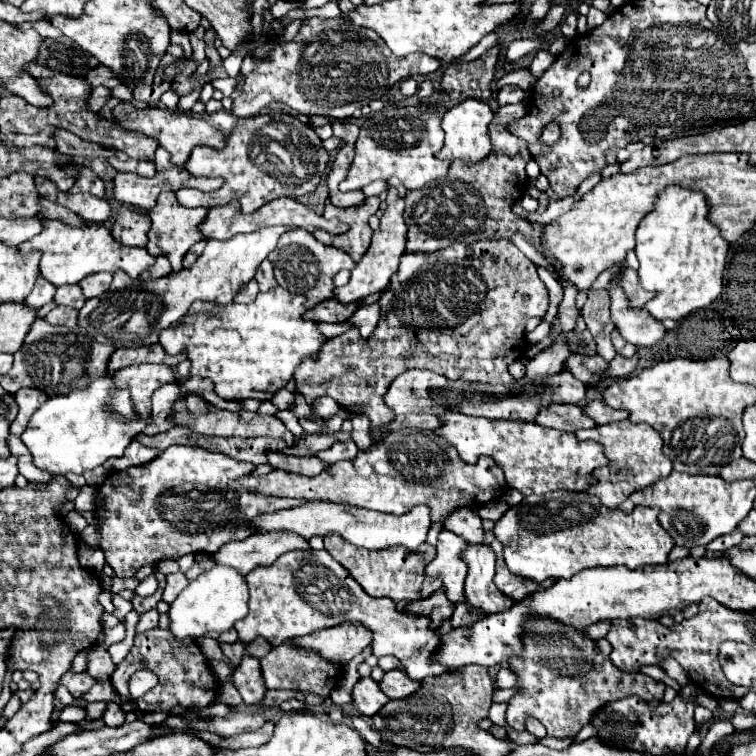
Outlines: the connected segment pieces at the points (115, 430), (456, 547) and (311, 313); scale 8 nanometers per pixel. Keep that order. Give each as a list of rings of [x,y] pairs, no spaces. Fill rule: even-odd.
[[[103,375],[91,381],[85,389],[49,397],[31,417],[21,441],[29,447],[39,469],[53,475],[83,473],[103,465],[109,457],[121,457],[133,437],[139,435],[145,426],[137,419],[129,391],[117,389],[111,375]]]
[[[443,529],[437,541],[437,557],[427,565],[425,573],[431,577],[441,577],[443,587],[449,593],[449,601],[463,603],[463,581],[467,575],[467,565],[461,559],[461,551],[465,551],[467,541],[459,535]]]
[[[329,299],[329,301],[323,301],[321,305],[309,309],[305,313],[305,317],[309,317],[309,321],[325,321],[325,323],[345,323],[349,321],[349,317],[357,311],[359,303],[349,303],[349,305],[343,305],[335,299]]]

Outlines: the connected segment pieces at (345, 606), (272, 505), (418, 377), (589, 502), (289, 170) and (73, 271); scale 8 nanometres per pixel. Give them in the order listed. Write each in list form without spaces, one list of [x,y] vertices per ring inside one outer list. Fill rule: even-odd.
[[[327,551],[311,553],[285,553],[271,567],[255,569],[247,575],[249,583],[249,613],[235,623],[241,643],[251,643],[255,637],[267,639],[273,647],[287,639],[295,639],[317,629],[327,629],[343,621],[363,623],[373,631],[373,655],[397,657],[409,677],[425,681],[429,677],[441,677],[455,673],[457,669],[433,661],[441,647],[441,635],[431,627],[427,617],[417,617],[397,609],[397,603],[389,597],[373,599],[363,587],[349,575],[349,571],[337,563]]]
[[[173,445],[161,451],[149,465],[139,465],[137,469],[125,469],[125,473],[113,473],[97,491],[95,517],[101,533],[99,547],[105,553],[105,561],[113,567],[119,577],[133,577],[143,565],[159,563],[161,559],[179,559],[185,553],[217,553],[221,545],[235,539],[245,539],[255,531],[249,523],[263,513],[273,513],[279,509],[291,509],[303,505],[301,499],[289,497],[269,497],[257,491],[249,491],[237,483],[239,477],[251,475],[253,463],[239,461],[225,453],[211,453],[201,447]]]
[[[563,363],[561,371],[551,375],[545,383],[525,385],[523,381],[517,381],[513,387],[503,385],[485,385],[475,381],[451,381],[443,375],[431,373],[431,371],[405,371],[401,373],[389,387],[385,395],[385,403],[397,413],[433,413],[441,415],[445,409],[455,409],[465,415],[473,417],[487,417],[487,419],[507,419],[507,421],[535,421],[541,405],[553,405],[553,403],[581,403],[585,399],[587,385],[575,379],[567,365]]]
[[[571,491],[525,497],[517,507],[511,507],[497,521],[493,535],[503,543],[503,559],[507,567],[513,573],[529,577],[537,583],[543,583],[545,579],[561,579],[561,577],[567,579],[589,567],[625,565],[629,569],[639,569],[645,565],[663,565],[667,563],[671,549],[675,547],[675,541],[661,527],[657,519],[657,509],[635,507],[631,515],[625,515],[619,509],[609,509],[599,501],[593,501],[587,493],[571,493]]]
[[[261,113],[255,117],[239,119],[223,149],[193,149],[189,161],[185,163],[185,169],[193,177],[223,177],[227,183],[231,183],[233,198],[225,190],[230,187],[224,183],[213,193],[223,199],[224,204],[237,199],[243,213],[253,213],[273,197],[289,195],[295,199],[313,193],[321,179],[327,175],[327,165],[329,153],[323,149],[321,139],[311,125],[305,125],[293,115],[285,113]]]
[[[41,219],[41,221],[45,221],[45,229],[37,237],[29,239],[27,243],[21,243],[19,249],[21,249],[21,253],[31,253],[33,249],[39,249],[43,253],[41,265],[39,265],[41,275],[57,287],[79,283],[83,277],[87,277],[91,273],[99,273],[99,271],[115,273],[117,269],[123,269],[125,273],[129,273],[129,277],[137,279],[141,275],[141,271],[145,271],[147,267],[153,265],[153,257],[147,253],[147,249],[121,245],[119,241],[115,241],[111,237],[111,233],[105,225],[87,225],[85,223],[81,227],[71,227],[57,219]]]

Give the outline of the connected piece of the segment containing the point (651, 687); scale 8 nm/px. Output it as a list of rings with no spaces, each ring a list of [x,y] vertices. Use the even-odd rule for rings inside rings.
[[[537,613],[525,615],[521,641],[523,641],[523,651],[519,655],[509,657],[509,661],[507,661],[509,669],[513,669],[513,673],[517,675],[517,685],[515,687],[519,689],[519,693],[515,693],[509,699],[507,723],[517,731],[525,729],[525,719],[527,717],[535,717],[545,725],[547,735],[557,737],[557,739],[575,737],[575,733],[579,733],[581,727],[589,725],[589,721],[597,715],[597,711],[603,709],[609,701],[623,699],[623,697],[629,697],[629,695],[637,695],[643,701],[651,701],[655,697],[661,699],[663,693],[665,693],[665,683],[661,683],[657,679],[651,679],[643,673],[625,673],[625,671],[617,669],[609,657],[603,657],[603,655],[597,653],[595,641],[589,639],[585,635],[585,631],[563,625],[555,619],[539,617]]]

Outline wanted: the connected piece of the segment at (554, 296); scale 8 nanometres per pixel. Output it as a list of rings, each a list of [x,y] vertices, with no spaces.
[[[544,268],[537,269],[539,278],[545,283],[549,294],[549,307],[547,313],[542,318],[549,323],[552,323],[558,310],[559,303],[563,298],[563,288],[561,284]]]

